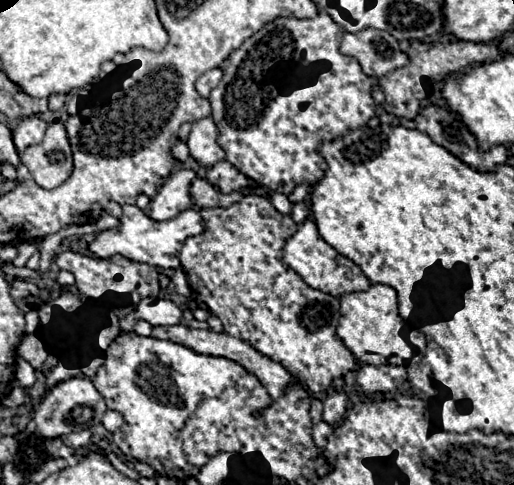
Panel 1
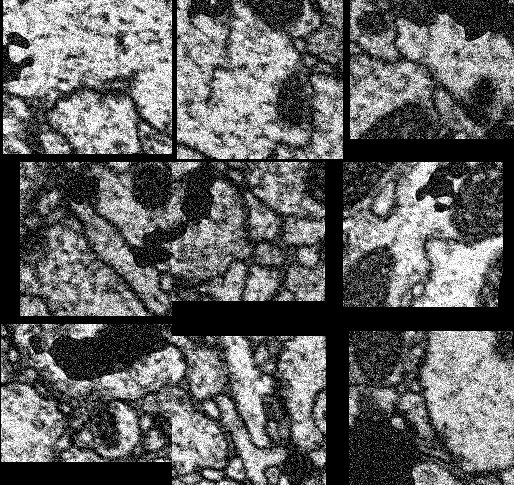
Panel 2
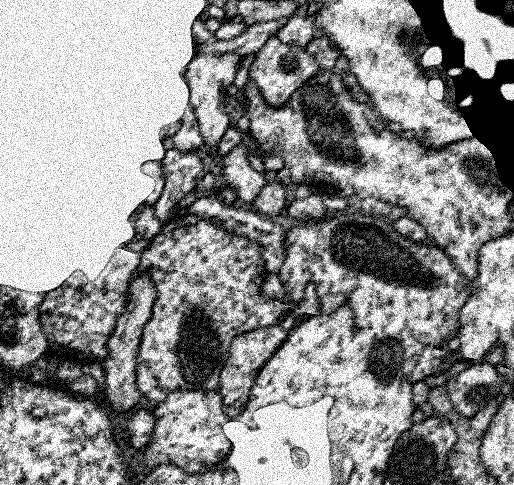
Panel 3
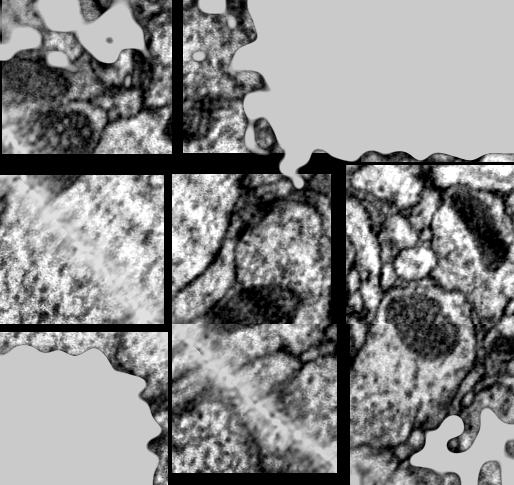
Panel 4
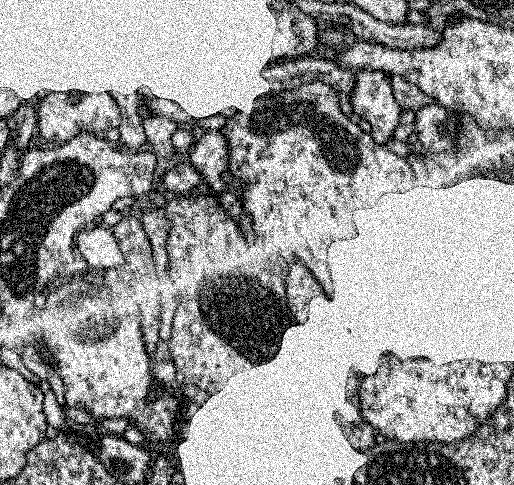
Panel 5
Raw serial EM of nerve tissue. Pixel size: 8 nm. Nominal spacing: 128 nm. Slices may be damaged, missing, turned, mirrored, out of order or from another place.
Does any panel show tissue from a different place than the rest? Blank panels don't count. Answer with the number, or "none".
none

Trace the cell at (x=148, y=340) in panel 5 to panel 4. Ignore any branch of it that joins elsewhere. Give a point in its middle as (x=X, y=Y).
(x=351, y=215)

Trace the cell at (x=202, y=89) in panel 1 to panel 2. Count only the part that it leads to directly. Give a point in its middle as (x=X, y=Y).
(x=381, y=204)

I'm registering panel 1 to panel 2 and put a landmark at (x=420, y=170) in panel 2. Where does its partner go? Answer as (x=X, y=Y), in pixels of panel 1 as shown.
(x=231, y=28)

